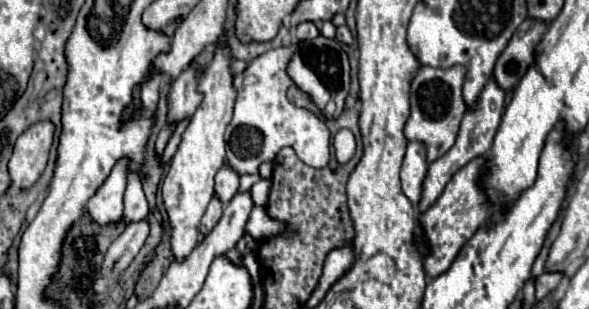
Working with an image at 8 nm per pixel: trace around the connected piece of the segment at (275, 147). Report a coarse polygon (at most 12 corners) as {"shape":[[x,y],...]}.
{"shape":[[299,43],[269,50],[233,80],[227,164],[259,174],[283,146],[329,164],[331,134],[293,106],[285,68]]}

